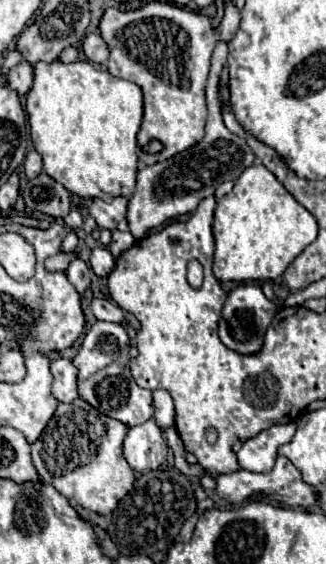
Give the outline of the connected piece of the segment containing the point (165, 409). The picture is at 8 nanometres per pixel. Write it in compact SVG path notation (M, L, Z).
M165 389L153 391L153 407L155 407L155 421L161 429L173 427L175 425L175 409L173 409L173 399Z

